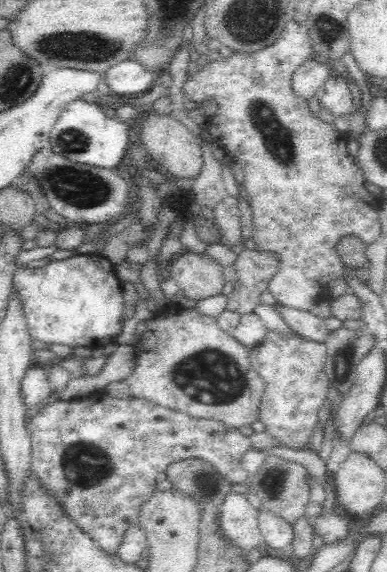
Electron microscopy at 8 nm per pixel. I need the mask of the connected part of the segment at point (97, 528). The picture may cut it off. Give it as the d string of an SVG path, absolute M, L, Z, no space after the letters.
M95 392L81 400L59 399L40 408L37 414L27 420L26 429L33 445L31 470L40 490L48 492L69 520L96 542L103 552L109 554L117 552L127 528L137 523L141 508L153 496L155 482L163 477L171 462L200 458L209 462L230 483L243 483L249 477L240 460L251 449L252 442L238 428L228 427L216 420L193 418L180 410L145 399L111 397L107 392Z

